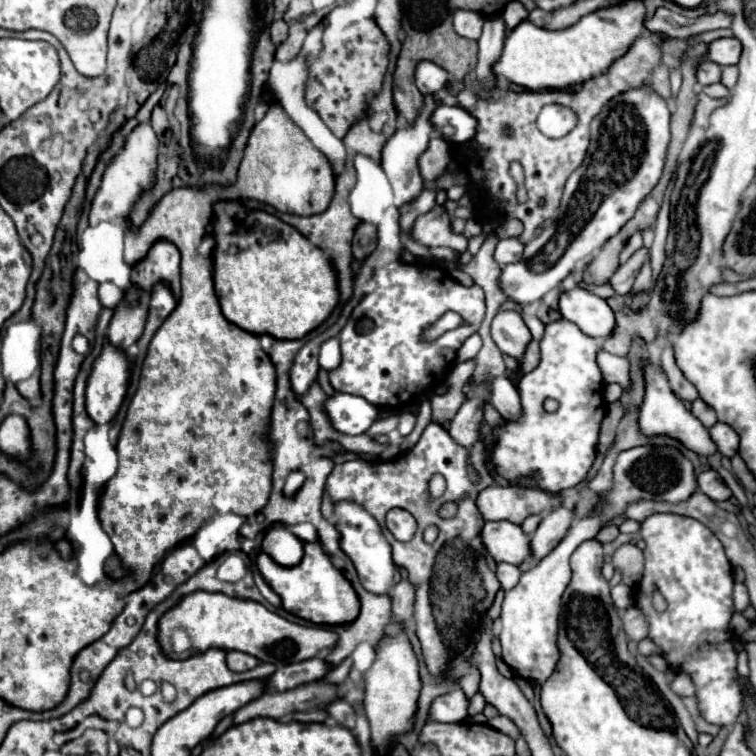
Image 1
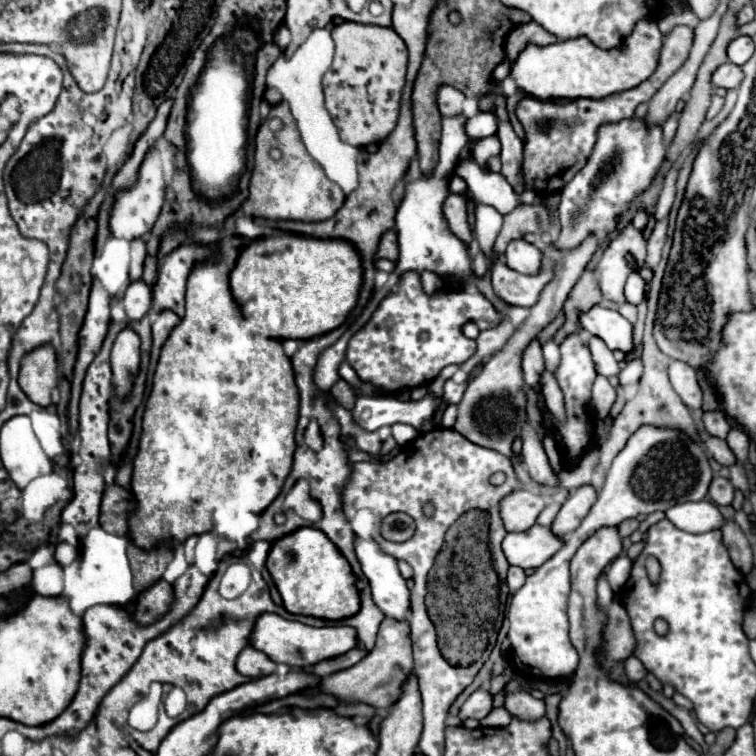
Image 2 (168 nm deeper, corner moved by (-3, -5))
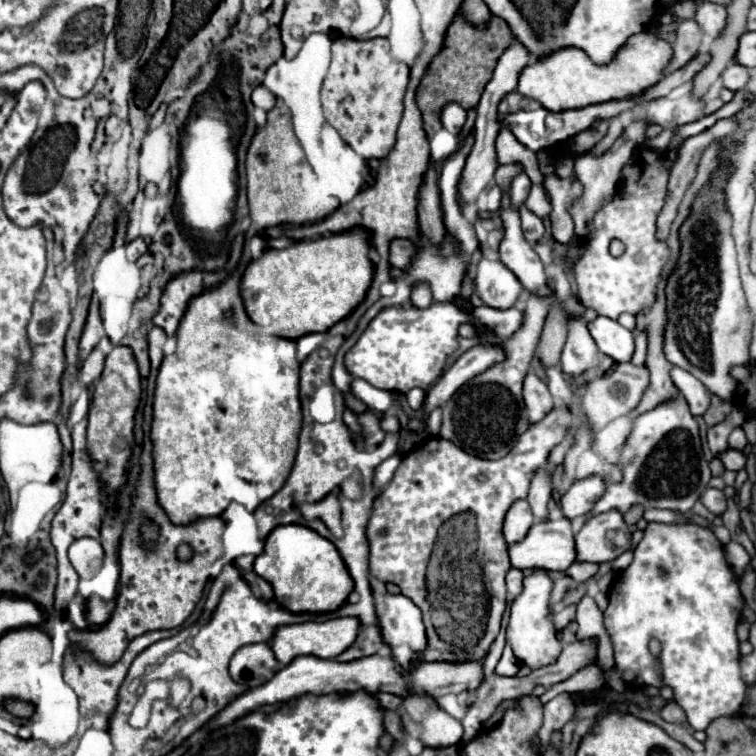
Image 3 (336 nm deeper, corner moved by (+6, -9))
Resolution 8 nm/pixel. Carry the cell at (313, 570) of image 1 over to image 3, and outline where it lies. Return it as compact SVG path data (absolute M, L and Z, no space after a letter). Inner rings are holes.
M301 524L277 526L267 536L263 554L255 558L255 572L273 584L275 598L289 612L319 614L337 610L353 590L353 578L333 542Z

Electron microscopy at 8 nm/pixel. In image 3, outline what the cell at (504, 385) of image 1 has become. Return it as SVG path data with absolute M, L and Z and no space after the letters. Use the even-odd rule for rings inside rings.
M537 470L531 488L529 488L529 496L527 502L531 504L533 516L537 522L547 522L549 520L549 510L547 510L547 502L551 498L553 486L551 486L551 478L545 474L545 470Z

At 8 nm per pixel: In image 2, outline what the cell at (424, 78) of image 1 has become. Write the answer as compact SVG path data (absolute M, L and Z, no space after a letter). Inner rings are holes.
M442 84L438 88L436 102L438 102L438 108L440 108L440 114L442 116L454 116L454 114L460 114L462 112L464 94L460 90L454 90L452 86Z

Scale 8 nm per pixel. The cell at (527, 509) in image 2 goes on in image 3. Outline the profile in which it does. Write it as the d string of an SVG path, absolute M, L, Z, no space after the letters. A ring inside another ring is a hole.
M517 500L507 516L505 516L505 524L503 524L503 534L507 544L513 542L521 542L521 538L525 538L525 534L529 532L529 526L533 526L533 512L529 508L527 500Z

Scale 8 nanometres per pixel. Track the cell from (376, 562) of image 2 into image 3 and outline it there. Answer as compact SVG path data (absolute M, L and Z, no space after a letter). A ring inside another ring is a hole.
M397 594L385 596L387 612L381 616L379 628L383 634L383 640L389 648L407 644L415 652L425 650L425 626L421 618L421 610L415 606L413 600Z

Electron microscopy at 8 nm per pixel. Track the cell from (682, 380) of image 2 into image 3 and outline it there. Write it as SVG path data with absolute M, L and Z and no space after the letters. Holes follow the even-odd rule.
M673 368L671 378L673 378L679 394L685 396L685 400L691 408L691 414L693 416L703 416L707 412L709 400L711 400L711 392L705 390L703 382L693 378L693 374L689 374L687 370L681 370L681 368Z

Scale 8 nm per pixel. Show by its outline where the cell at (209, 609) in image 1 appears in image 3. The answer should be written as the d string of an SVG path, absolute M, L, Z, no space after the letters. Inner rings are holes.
M347 616L347 618L333 618L325 622L303 622L303 624L291 624L291 626L281 626L277 628L273 640L269 642L271 650L275 652L275 658L281 664L289 664L297 656L317 656L317 658L337 658L341 652L345 652L357 638L361 630L361 624L357 618Z

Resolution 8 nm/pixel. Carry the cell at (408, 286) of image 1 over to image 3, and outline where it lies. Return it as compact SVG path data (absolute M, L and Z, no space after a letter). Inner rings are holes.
M411 304L393 306L381 310L367 330L361 334L357 344L345 354L345 366L355 378L363 378L375 388L395 390L407 394L411 388L427 390L437 382L445 360L457 350L457 328L463 322L473 322L477 328L487 326L501 340L511 338L523 324L523 312L517 308L497 310L489 306L475 308L473 312L463 312L455 304L431 304L425 310L419 310Z

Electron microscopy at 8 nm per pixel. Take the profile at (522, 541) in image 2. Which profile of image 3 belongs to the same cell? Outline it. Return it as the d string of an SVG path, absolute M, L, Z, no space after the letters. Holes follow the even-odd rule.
M561 518L561 520L555 520L555 522L533 524L525 540L509 546L509 558L511 558L511 566L519 568L519 570L543 568L543 570L549 570L549 572L565 572L577 560L571 520Z

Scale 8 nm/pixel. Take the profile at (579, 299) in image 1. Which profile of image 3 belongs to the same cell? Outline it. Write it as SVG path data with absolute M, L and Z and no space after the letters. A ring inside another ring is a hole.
M597 316L587 326L597 348L603 354L611 356L615 362L631 362L631 356L635 352L635 336L631 330L605 316Z

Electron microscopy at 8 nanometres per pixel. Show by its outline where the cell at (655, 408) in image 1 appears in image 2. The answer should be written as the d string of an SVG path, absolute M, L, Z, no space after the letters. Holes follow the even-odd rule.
M708 436L708 438L704 440L704 446L706 446L706 450L712 454L712 458L714 458L716 462L720 462L722 466L732 466L732 464L736 462L732 450L728 448L728 444L726 444L724 440L714 438L714 436Z

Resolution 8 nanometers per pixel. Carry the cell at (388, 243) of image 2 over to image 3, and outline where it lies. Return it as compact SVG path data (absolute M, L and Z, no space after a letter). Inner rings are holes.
M393 240L389 252L391 252L389 254L391 266L405 270L405 266L409 266L409 258L413 258L413 254L417 254L417 248L411 240Z

